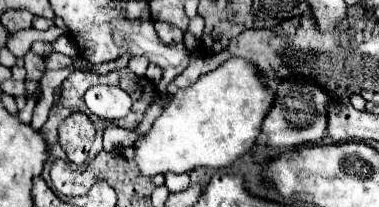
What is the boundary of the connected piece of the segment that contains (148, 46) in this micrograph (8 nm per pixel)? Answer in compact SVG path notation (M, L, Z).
M114 22L114 42L122 48L122 52L132 52L136 56L146 56L150 62L164 68L164 78L160 88L166 90L168 82L188 66L188 50L174 50L172 46L162 44L152 30L152 22Z

